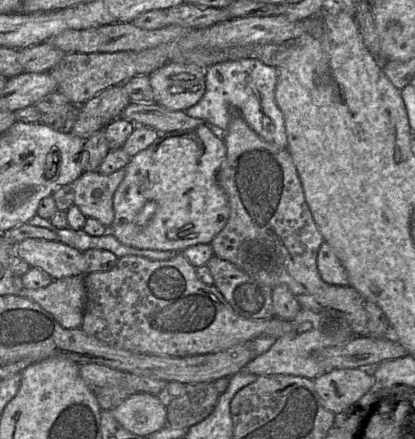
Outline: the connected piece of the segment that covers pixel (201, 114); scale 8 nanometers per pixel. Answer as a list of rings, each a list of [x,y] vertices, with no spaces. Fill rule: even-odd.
[[[239,59],[216,63],[205,70],[206,89],[201,100],[185,110],[186,114],[224,133],[231,121],[230,106],[240,110],[247,124],[265,141],[287,148],[284,116],[275,100],[277,68],[257,59]]]

